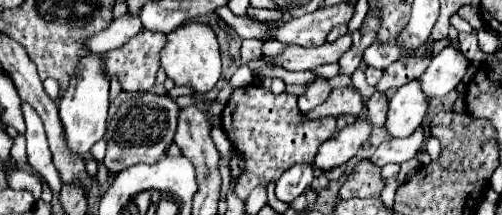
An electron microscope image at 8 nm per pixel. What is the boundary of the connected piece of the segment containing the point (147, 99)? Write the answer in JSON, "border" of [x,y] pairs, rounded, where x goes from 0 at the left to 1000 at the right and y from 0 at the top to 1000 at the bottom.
{"border":[[[283,433],[255,451],[231,516],[231,535],[215,563],[211,600],[211,730],[207,767],[219,805],[235,805],[259,767],[271,758],[307,758],[311,740],[323,740],[331,721],[335,674],[347,647],[351,619],[351,553],[355,553],[359,498],[347,479],[347,460],[331,442],[307,442],[307,433]]]}

